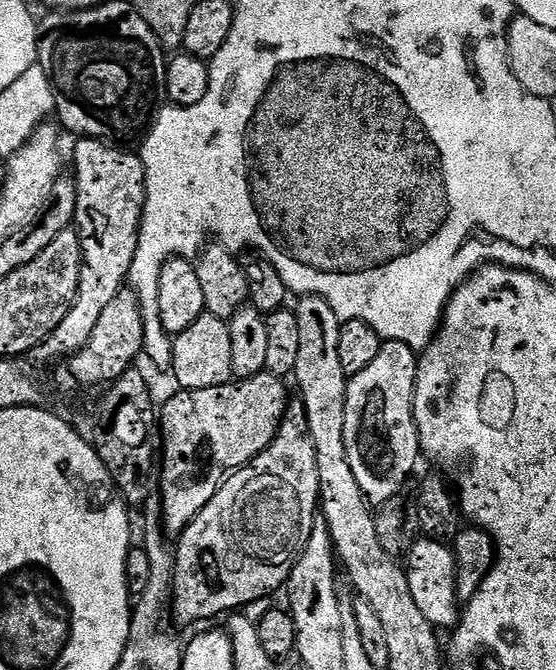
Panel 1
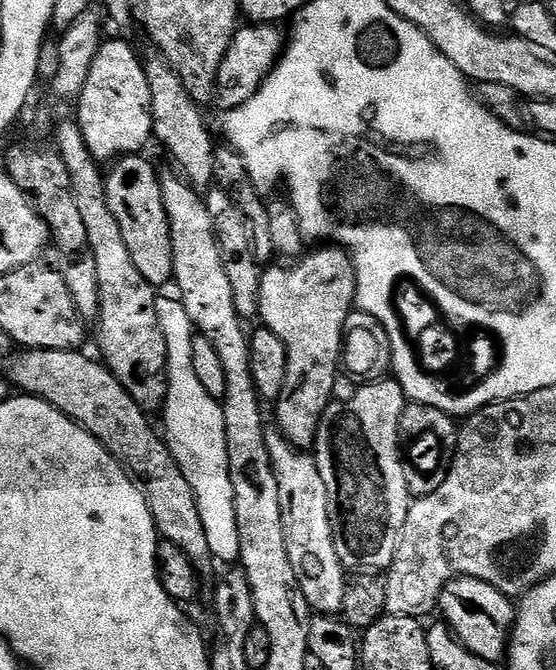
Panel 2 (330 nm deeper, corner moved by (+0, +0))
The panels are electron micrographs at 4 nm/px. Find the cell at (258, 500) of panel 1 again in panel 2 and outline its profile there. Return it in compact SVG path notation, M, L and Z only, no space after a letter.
M320 246L317 252L309 251L301 255L288 268L268 266L260 274L260 311L258 313L263 327L274 330L286 346L286 382L282 394L274 402L276 408L275 427L284 433L285 438L295 448L308 450L315 445L316 431L324 411L333 403L332 391L336 388L336 371L342 368L342 349L344 346L344 323L354 310L356 302L356 271L352 258L339 246Z

